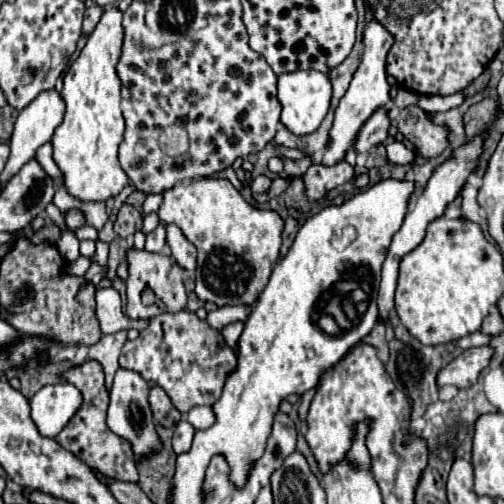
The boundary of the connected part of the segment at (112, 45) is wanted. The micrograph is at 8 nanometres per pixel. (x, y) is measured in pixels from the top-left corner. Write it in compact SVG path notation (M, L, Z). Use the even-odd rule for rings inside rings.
M106 8L98 26L94 28L86 46L82 48L80 56L72 62L68 74L64 76L62 96L66 102L66 114L64 122L56 128L52 136L52 146L54 146L54 160L62 172L68 194L80 202L104 202L120 194L124 186L130 184L130 178L126 176L126 172L118 162L118 146L124 134L124 116L120 110L120 80L116 76L116 62L120 58L122 38L124 38L122 12L118 8Z

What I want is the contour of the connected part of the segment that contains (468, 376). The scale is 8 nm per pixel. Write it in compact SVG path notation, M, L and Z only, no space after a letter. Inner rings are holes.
M490 346L464 350L444 370L440 370L438 386L454 384L458 388L468 388L468 386L476 384L480 372L490 364L492 354L494 354L494 348L490 348Z

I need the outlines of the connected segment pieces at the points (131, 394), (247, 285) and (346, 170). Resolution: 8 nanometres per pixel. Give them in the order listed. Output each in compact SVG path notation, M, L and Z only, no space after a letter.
M118 368L116 376L114 376L114 386L110 390L108 428L132 446L136 464L162 450L162 440L156 432L156 422L154 422L154 416L152 416L152 410L148 404L148 392L150 392L150 386L138 372Z
M204 178L166 190L158 216L164 224L176 224L196 246L196 294L202 302L254 306L280 256L284 220L278 212L254 208L224 178Z
M318 162L318 164L312 164L302 176L306 186L304 194L310 202L318 202L324 196L328 196L330 190L346 184L352 178L354 178L354 168L348 162L338 162L334 166L326 166Z

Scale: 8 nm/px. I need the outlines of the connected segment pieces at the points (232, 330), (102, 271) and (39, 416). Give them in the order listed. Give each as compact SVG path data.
M234 322L234 324L228 324L222 330L222 336L224 336L224 340L226 340L226 344L230 348L236 348L238 346L238 336L242 334L242 328L244 328L244 322Z
M96 262L88 268L88 272L82 276L84 278L84 282L92 282L92 284L98 284L102 278L106 276L106 268L102 268L102 266L98 266Z
M70 382L48 384L32 396L30 406L40 434L54 438L82 406L82 392Z

